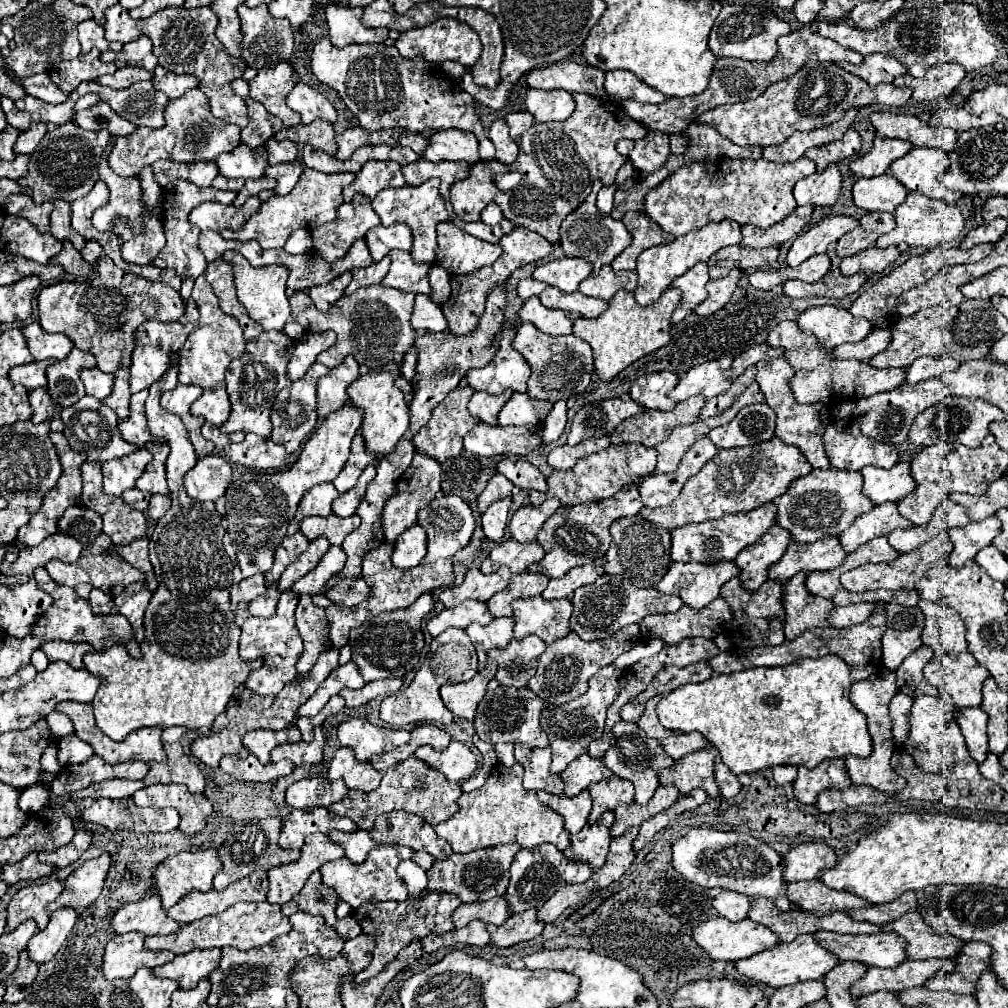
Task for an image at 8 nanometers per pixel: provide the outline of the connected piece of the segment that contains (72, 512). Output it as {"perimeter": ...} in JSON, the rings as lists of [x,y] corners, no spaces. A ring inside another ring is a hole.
{"perimeter":[[[70,506],[58,520],[58,530],[76,538],[84,546],[90,546],[98,534],[102,534],[102,516],[84,506]]]}

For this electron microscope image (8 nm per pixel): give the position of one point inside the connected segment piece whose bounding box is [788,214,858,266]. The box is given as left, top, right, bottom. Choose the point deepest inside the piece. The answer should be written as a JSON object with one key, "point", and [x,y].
{"point":[830,229]}

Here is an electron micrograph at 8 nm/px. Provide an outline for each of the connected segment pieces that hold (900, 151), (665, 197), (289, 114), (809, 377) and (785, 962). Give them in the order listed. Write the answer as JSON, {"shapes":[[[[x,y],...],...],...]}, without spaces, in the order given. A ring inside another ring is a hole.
{"shapes":[[[[876,136],[874,138],[874,148],[864,154],[862,158],[854,160],[850,164],[850,170],[862,178],[872,178],[872,176],[880,176],[888,170],[888,166],[902,158],[908,150],[912,148],[910,142],[904,140],[894,140],[894,138],[882,138]]],[[[802,156],[796,162],[774,164],[764,158],[716,158],[698,160],[680,166],[670,178],[660,182],[644,198],[644,210],[658,222],[668,234],[684,236],[690,230],[698,230],[710,222],[734,220],[738,224],[754,224],[768,228],[784,220],[796,208],[792,188],[800,178],[816,172],[814,162]]],[[[278,62],[272,70],[260,70],[250,82],[250,98],[264,104],[264,108],[278,116],[284,126],[300,124],[300,114],[286,106],[286,96],[294,88],[292,66],[288,62]]],[[[780,322],[766,338],[770,346],[780,346],[784,348],[784,358],[790,362],[794,368],[794,378],[790,380],[790,388],[794,398],[800,404],[814,404],[822,402],[826,406],[836,406],[840,402],[856,402],[862,396],[878,394],[884,390],[894,390],[900,384],[906,382],[904,370],[902,368],[870,368],[868,362],[860,360],[830,360],[828,350],[818,348],[818,340],[812,334],[806,334],[798,328],[796,322]]],[[[804,934],[804,936],[798,936],[794,942],[778,944],[776,948],[764,950],[760,954],[754,954],[750,958],[736,962],[736,968],[740,974],[748,976],[750,980],[756,980],[756,982],[762,982],[762,984],[768,984],[774,988],[782,988],[782,986],[796,984],[802,980],[820,980],[838,964],[840,964],[840,960],[834,958],[834,954],[830,954],[830,950],[820,946],[820,942],[818,942],[818,938],[814,938],[814,934]]]]}

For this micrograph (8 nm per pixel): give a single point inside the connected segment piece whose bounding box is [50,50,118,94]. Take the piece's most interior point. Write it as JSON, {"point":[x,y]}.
{"point":[67,75]}

